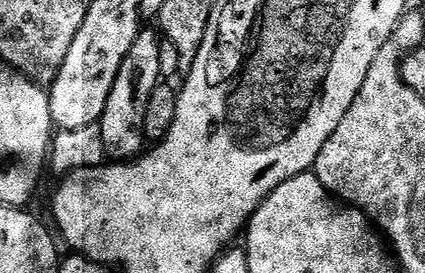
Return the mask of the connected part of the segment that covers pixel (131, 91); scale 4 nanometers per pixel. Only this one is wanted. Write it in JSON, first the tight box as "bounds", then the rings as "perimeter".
{"bounds":[99,29,161,162],"perimeter":[[[143,29],[130,48],[130,54],[122,62],[122,68],[115,78],[114,87],[107,98],[106,110],[99,126],[103,138],[106,156],[116,162],[127,162],[136,159],[143,153],[146,146],[145,114],[149,105],[150,96],[161,83],[161,67],[159,65],[161,37],[153,29]]]}

